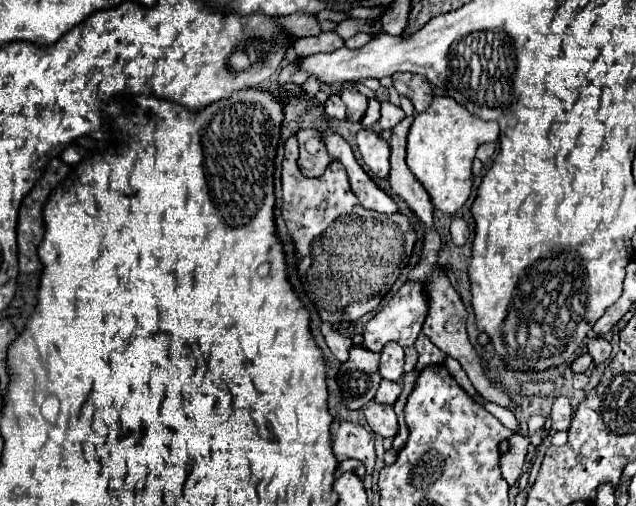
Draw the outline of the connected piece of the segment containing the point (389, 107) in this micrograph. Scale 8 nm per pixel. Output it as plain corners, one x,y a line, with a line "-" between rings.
382,101
380,105
382,105
382,117
378,121
380,129
392,129
392,127
396,127
406,117
404,111
400,107
392,105
390,101

